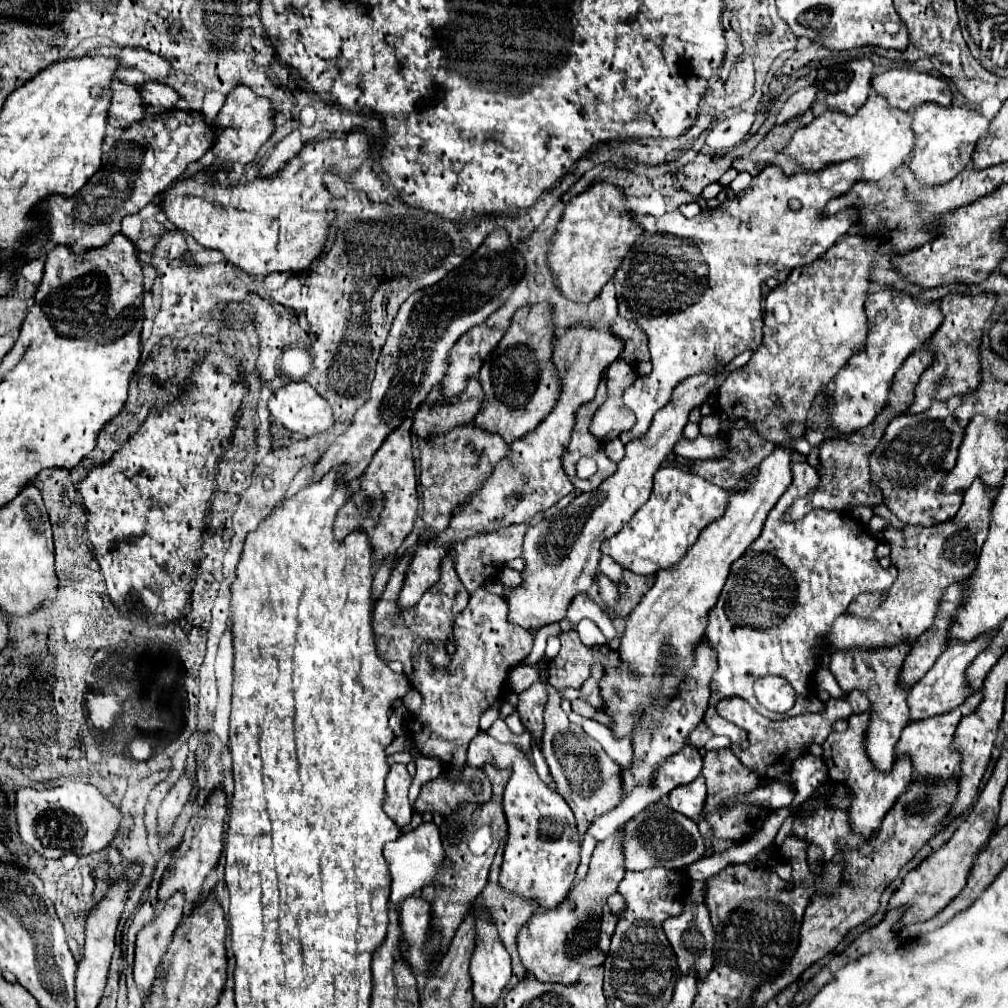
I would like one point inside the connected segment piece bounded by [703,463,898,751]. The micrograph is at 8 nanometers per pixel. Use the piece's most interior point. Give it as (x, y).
(827, 561)

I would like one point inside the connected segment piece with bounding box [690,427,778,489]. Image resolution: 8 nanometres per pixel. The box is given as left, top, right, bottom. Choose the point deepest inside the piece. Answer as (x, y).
(747, 449)

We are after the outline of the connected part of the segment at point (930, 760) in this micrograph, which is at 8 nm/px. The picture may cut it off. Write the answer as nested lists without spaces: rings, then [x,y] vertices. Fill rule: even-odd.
[[[982,691],[970,695],[960,707],[956,707],[954,711],[930,717],[926,721],[914,721],[908,723],[908,727],[902,731],[902,737],[898,741],[898,753],[896,757],[900,757],[902,753],[906,753],[914,765],[914,781],[918,777],[926,777],[926,779],[936,779],[936,781],[946,781],[950,779],[954,773],[958,773],[960,767],[960,755],[956,751],[950,749],[952,741],[954,741],[954,731],[958,727],[958,721],[970,713],[974,713],[974,709],[980,705],[982,701]]]

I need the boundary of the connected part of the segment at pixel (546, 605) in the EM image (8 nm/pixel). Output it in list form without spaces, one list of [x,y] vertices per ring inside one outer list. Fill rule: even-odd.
[[[718,369],[716,373],[700,373],[682,381],[674,389],[670,403],[654,415],[646,437],[630,441],[626,445],[626,455],[612,477],[608,477],[594,493],[578,495],[568,507],[554,511],[550,517],[526,529],[526,537],[522,543],[522,583],[510,591],[504,589],[498,577],[492,583],[484,585],[486,591],[506,599],[508,621],[512,625],[536,631],[540,627],[558,623],[566,617],[572,599],[592,587],[594,573],[598,571],[602,541],[616,535],[622,525],[628,523],[630,517],[648,501],[652,493],[654,473],[660,469],[666,457],[674,455],[672,447],[682,439],[682,429],[688,423],[688,413],[708,399],[718,373],[722,373],[722,369]]]

